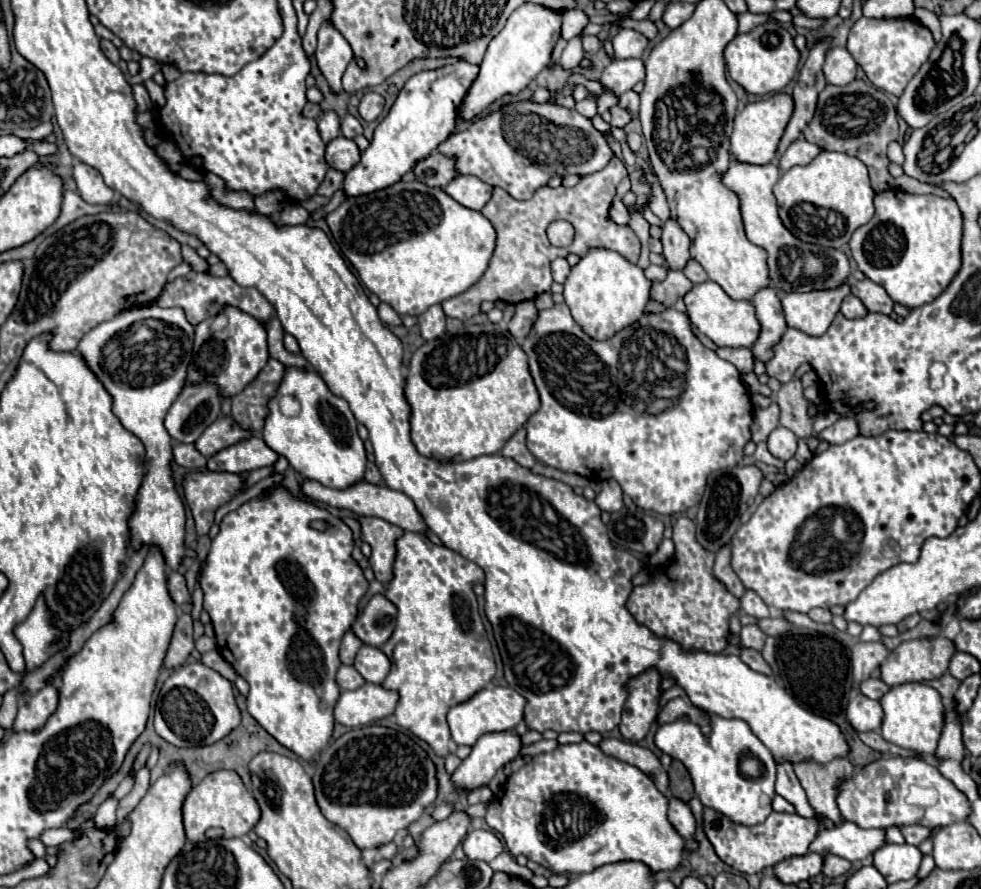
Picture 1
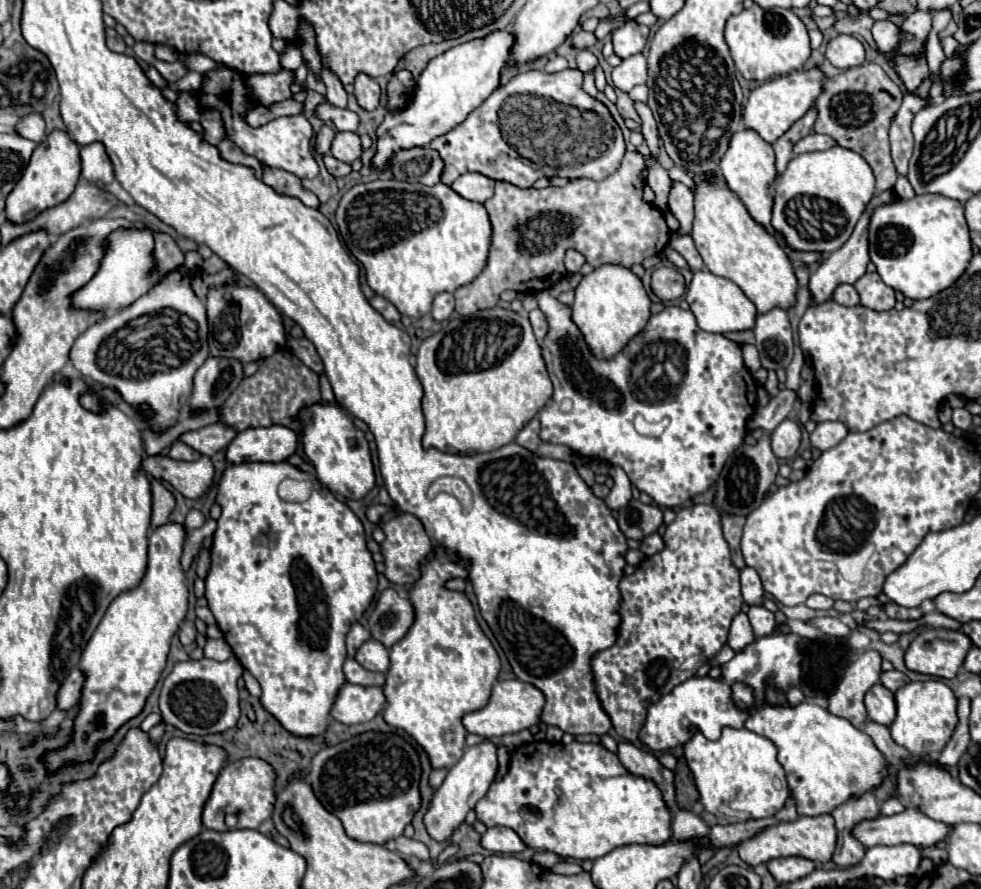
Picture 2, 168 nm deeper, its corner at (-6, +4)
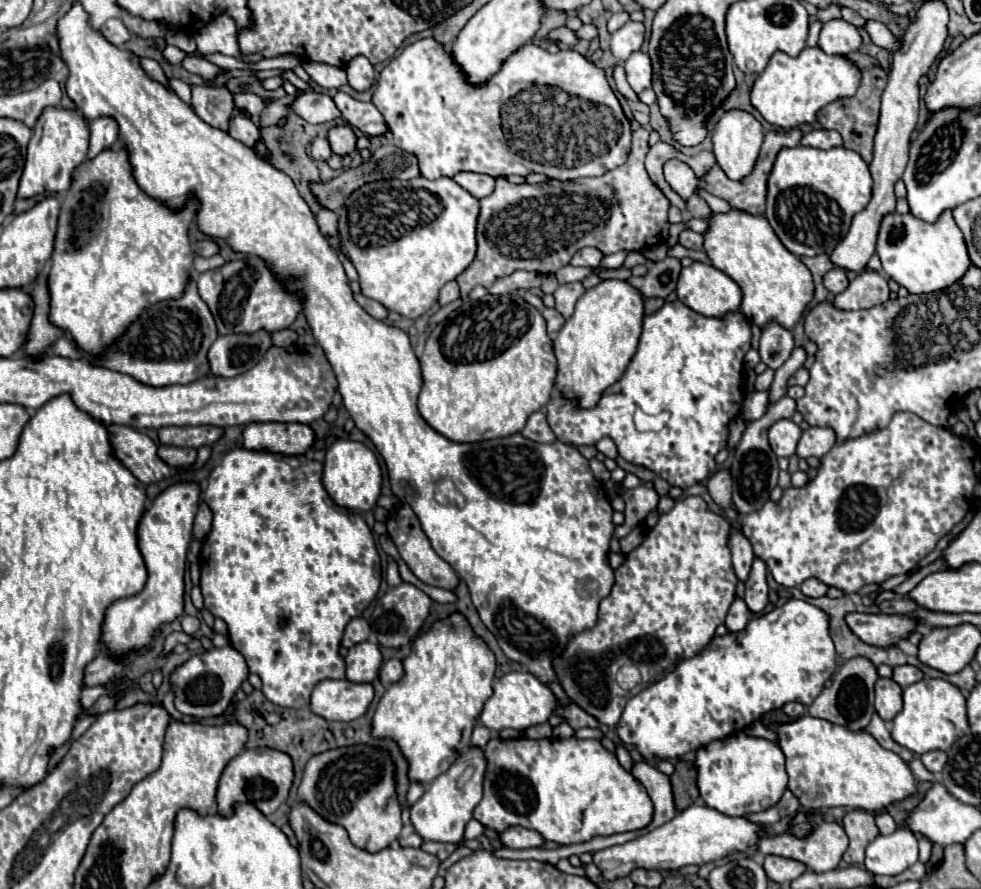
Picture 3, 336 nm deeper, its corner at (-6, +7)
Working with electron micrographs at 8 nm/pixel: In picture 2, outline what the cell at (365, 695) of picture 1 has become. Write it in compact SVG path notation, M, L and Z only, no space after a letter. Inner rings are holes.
M345 683L339 689L331 715L343 725L365 723L371 721L385 707L385 701L387 699L381 687L363 687L363 685Z

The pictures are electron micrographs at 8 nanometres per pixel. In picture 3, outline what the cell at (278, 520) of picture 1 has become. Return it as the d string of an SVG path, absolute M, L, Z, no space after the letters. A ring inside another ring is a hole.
M241 442L233 444L229 452L223 454L221 462L211 470L209 484L205 488L203 500L205 504L213 510L213 528L203 540L201 548L201 592L205 598L205 608L211 610L213 616L221 618L229 626L229 636L231 636L231 646L237 648L243 658L247 660L249 672L257 674L263 680L263 694L267 700L271 700L277 706L307 706L311 698L311 690L319 680L325 678L343 678L345 676L345 662L339 656L339 644L343 638L343 630L347 622L355 616L361 616L361 612L373 602L379 590L381 582L381 564L379 564L379 552L375 548L373 534L369 526L365 524L363 516L337 506L331 496L327 494L321 476L323 476L323 464L317 460L309 460L305 456L299 456L299 466L293 468L287 460L283 460L283 454L273 454L267 450L247 450L243 448Z

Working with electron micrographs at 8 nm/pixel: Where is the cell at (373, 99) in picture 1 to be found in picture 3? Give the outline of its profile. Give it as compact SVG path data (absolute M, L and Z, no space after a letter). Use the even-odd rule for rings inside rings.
M361 54L347 62L345 72L347 72L349 84L355 90L367 90L375 82L375 68L373 68L373 64L365 56L361 56Z

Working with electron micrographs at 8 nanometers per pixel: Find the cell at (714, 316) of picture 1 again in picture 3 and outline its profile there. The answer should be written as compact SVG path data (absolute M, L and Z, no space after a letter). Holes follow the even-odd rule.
M693 262L687 268L681 268L679 278L677 278L677 298L687 304L691 310L703 314L703 316L713 316L713 318L721 318L727 312L735 312L741 306L741 290L739 286L721 270L717 270L711 264L703 264L703 262Z

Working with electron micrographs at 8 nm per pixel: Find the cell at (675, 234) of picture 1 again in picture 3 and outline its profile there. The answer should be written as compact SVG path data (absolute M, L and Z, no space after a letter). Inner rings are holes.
M672 159L665 164L665 178L671 184L671 188L687 200L695 190L697 190L697 176L691 170L689 164L678 159Z

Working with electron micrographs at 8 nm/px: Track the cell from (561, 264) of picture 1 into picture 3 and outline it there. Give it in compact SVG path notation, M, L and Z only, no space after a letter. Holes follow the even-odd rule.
M583 248L583 250L579 250L573 256L571 264L573 266L591 266L591 268L595 268L595 266L601 264L601 260L603 260L603 252L601 250L597 250L597 248Z

